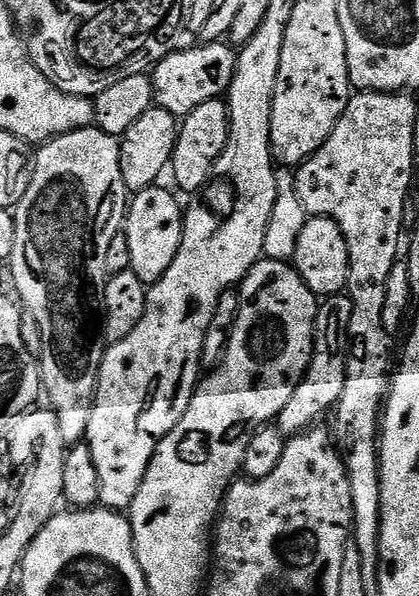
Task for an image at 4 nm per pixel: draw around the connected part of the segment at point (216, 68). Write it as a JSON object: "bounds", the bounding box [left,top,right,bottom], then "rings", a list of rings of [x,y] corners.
{"bounds":[152,43,236,119],"rings":[[[206,43],[201,46],[202,53],[198,49],[179,48],[170,56],[159,61],[152,69],[152,80],[154,83],[154,100],[157,108],[166,109],[179,119],[185,117],[192,111],[196,111],[201,87],[207,98],[218,99],[229,94],[230,84],[234,78],[234,67],[236,64],[235,50],[230,50],[226,43]]]}

